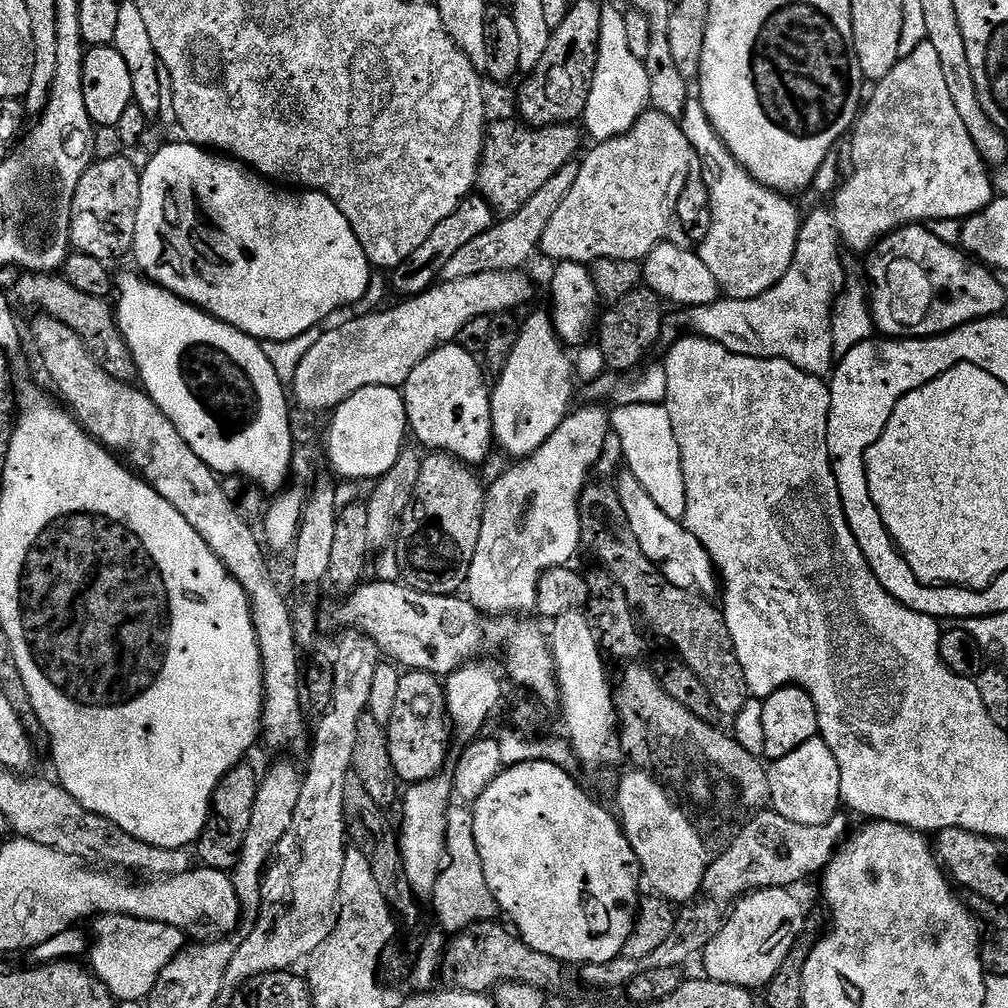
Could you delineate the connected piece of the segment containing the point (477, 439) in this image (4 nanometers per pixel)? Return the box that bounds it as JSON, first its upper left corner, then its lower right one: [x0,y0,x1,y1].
[402,342,494,466]

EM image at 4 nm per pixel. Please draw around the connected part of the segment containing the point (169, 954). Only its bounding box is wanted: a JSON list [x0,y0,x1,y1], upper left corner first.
[90,916,186,1001]

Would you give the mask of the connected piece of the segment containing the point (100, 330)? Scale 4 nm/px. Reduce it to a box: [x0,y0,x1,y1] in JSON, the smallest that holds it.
[12,272,137,384]

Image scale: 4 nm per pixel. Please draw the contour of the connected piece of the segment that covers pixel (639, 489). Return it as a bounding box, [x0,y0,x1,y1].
[614,470,720,598]

